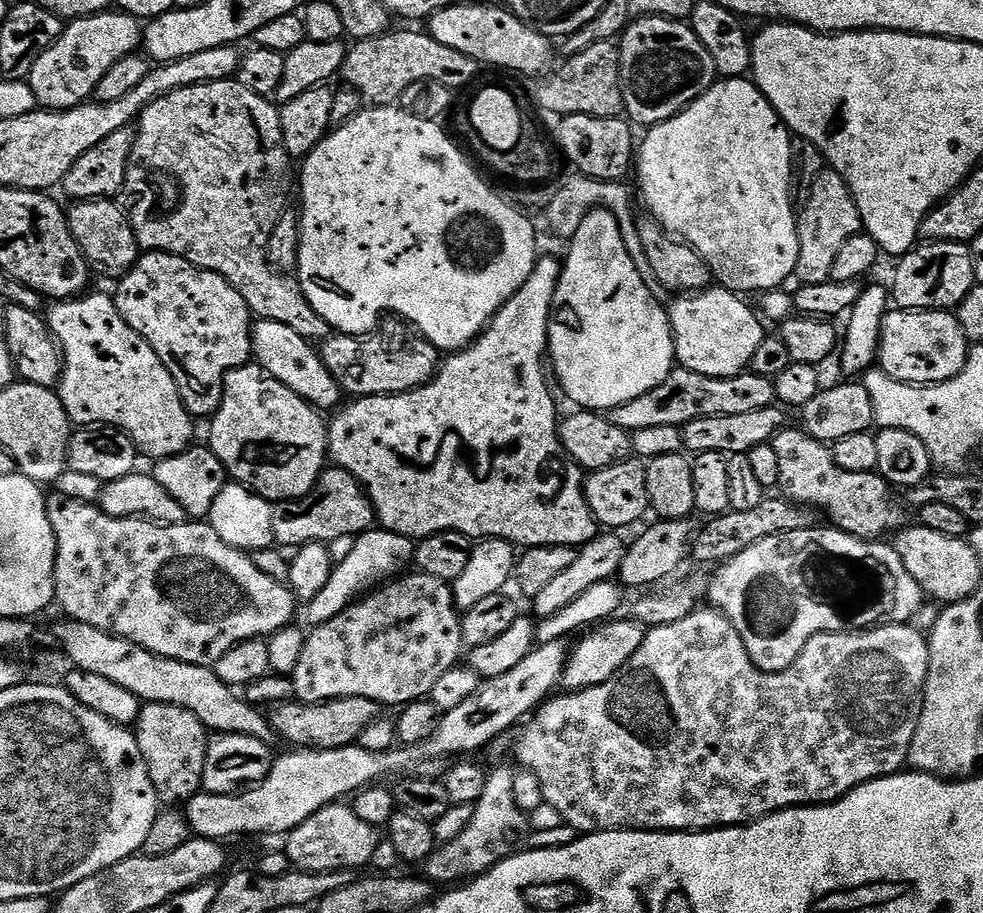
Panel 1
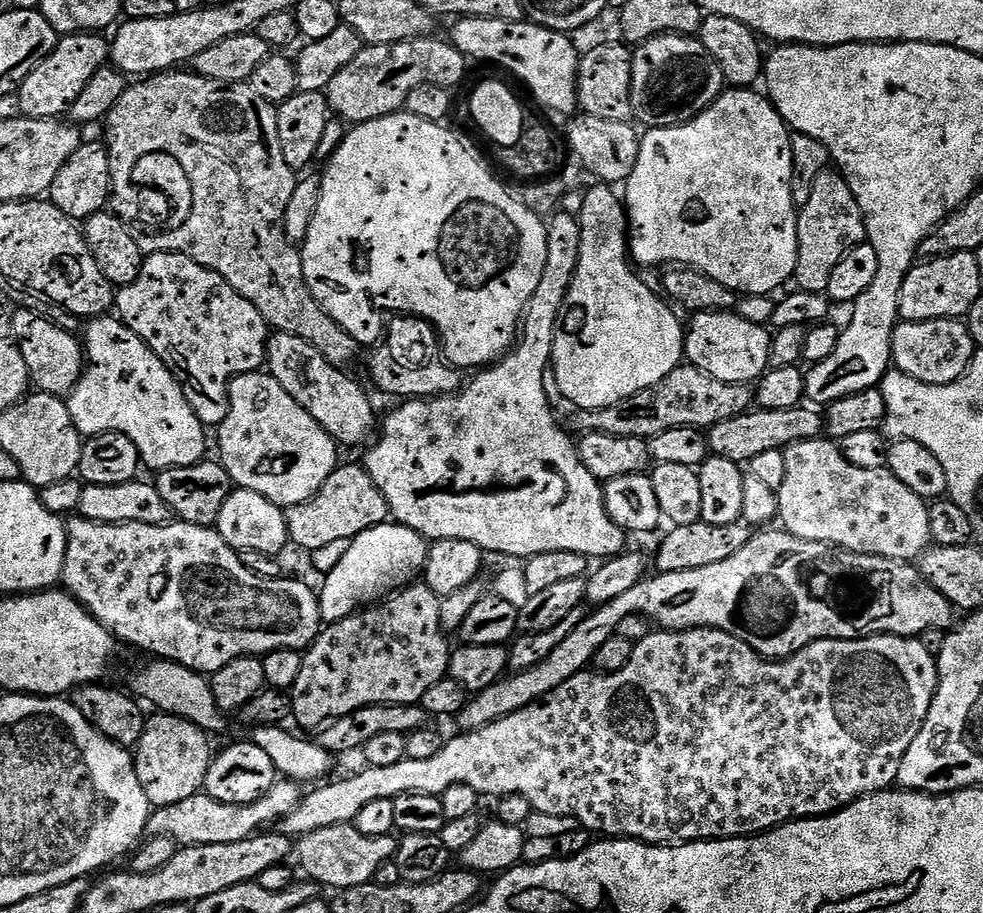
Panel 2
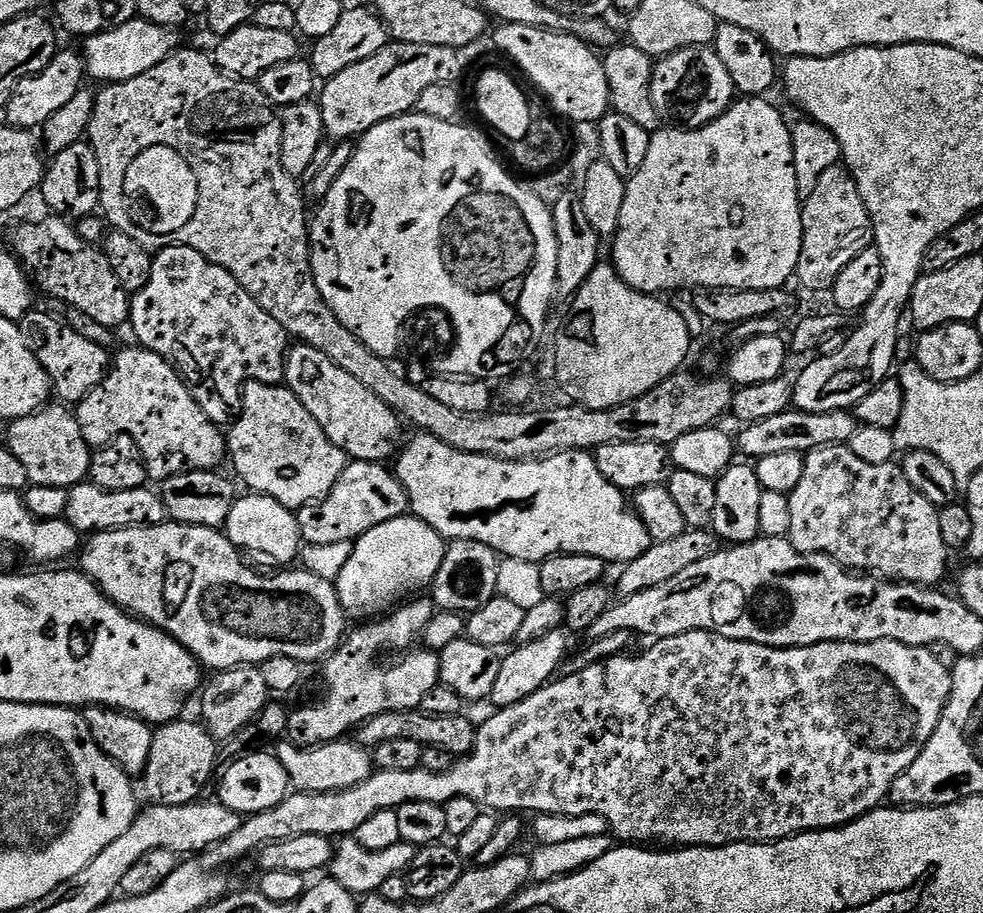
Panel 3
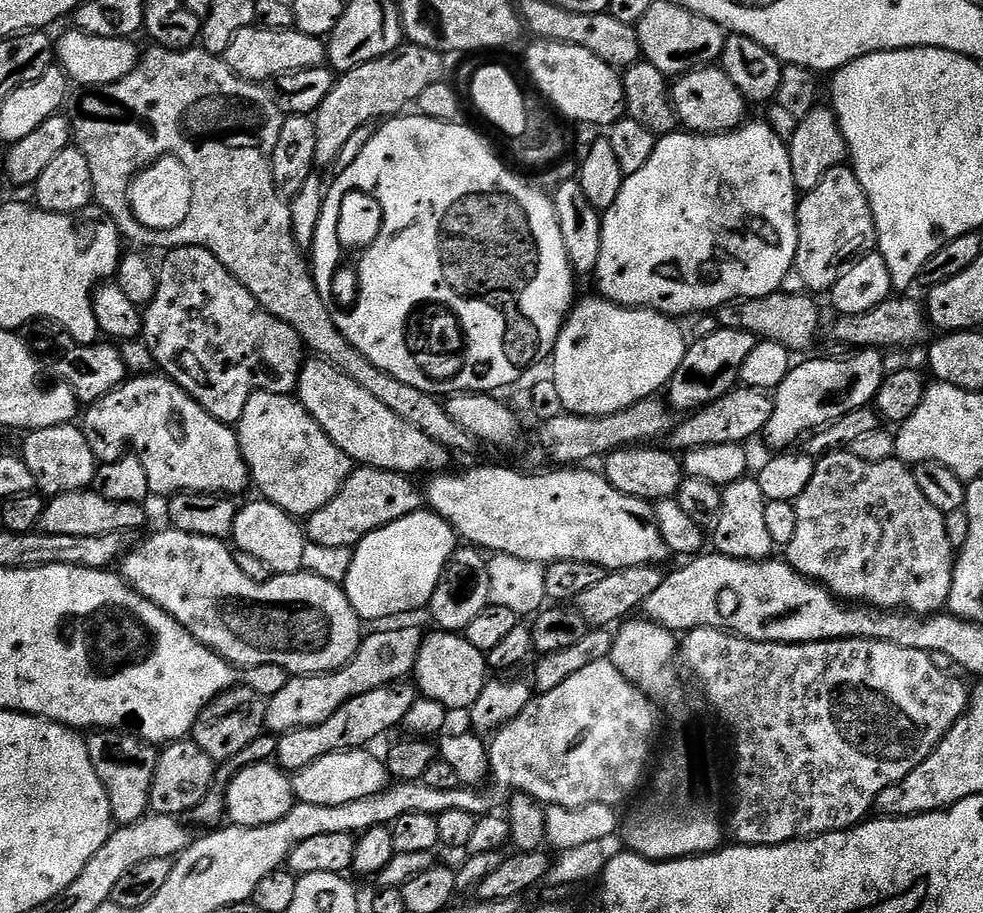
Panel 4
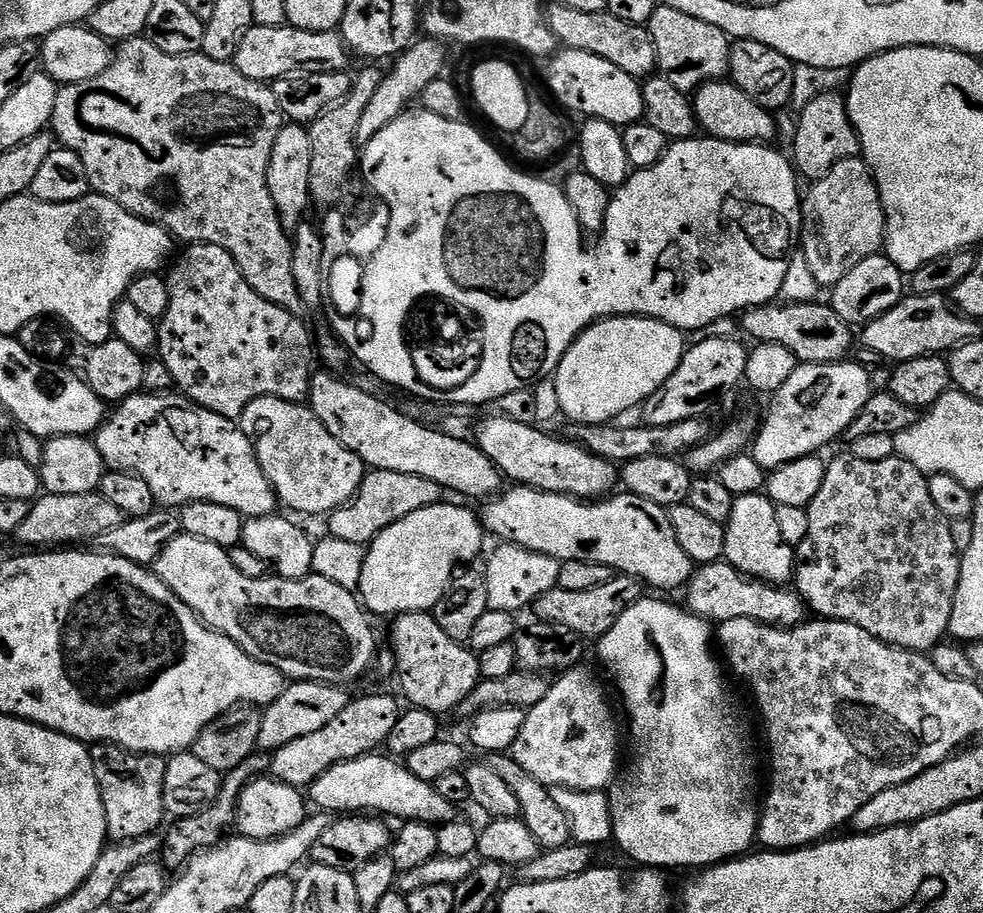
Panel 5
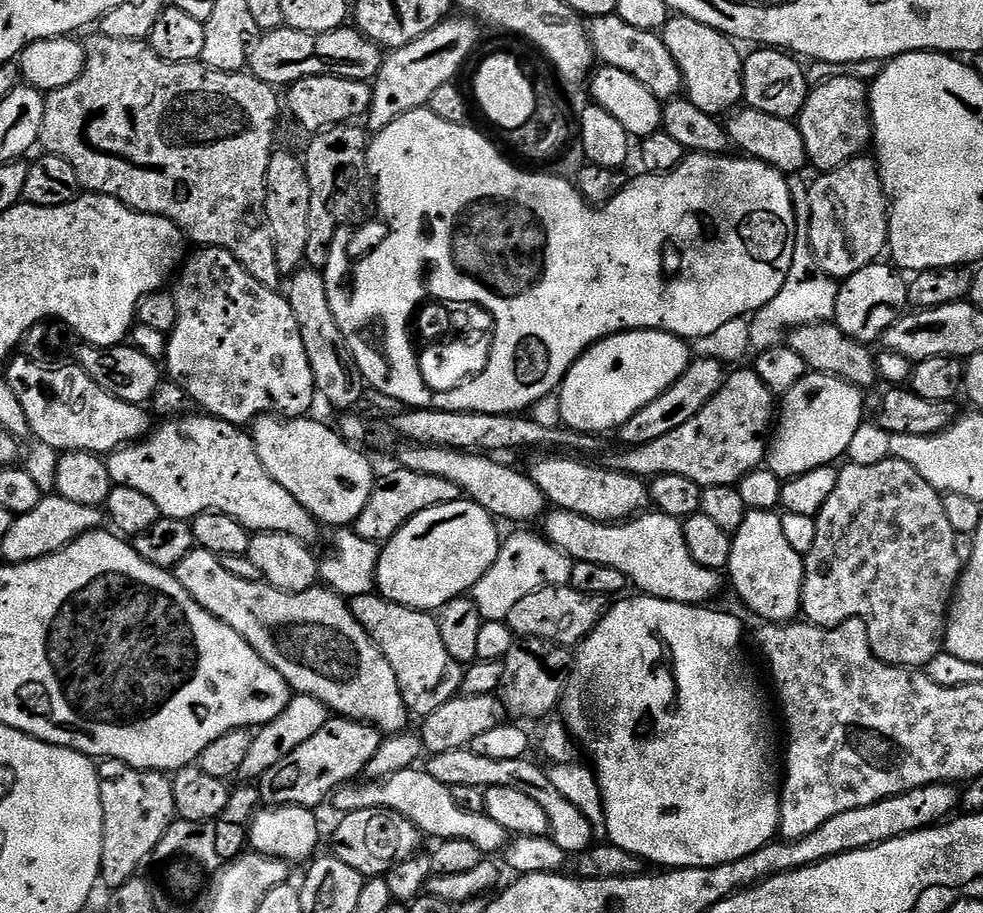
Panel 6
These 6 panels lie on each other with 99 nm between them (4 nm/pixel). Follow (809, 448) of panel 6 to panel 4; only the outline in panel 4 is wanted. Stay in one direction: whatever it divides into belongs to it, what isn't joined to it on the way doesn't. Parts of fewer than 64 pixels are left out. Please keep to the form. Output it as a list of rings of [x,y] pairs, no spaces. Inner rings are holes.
[[[866,348],[847,358],[823,358],[797,363],[774,392],[774,414],[762,433],[772,450],[784,450],[805,434],[832,424],[850,410],[869,407],[886,375],[883,351]]]

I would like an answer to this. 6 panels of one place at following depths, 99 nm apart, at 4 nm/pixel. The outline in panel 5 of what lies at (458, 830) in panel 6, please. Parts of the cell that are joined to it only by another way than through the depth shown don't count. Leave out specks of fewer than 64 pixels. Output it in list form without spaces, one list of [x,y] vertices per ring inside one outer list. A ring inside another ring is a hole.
[[[380,755],[354,758],[326,770],[326,774],[322,774],[311,786],[311,803],[313,800],[320,807],[317,809],[324,814],[383,814],[385,817],[397,816],[400,822],[421,820],[423,824],[433,826],[457,819],[457,805],[446,802],[446,798],[442,798],[433,785],[410,774],[399,759]]]

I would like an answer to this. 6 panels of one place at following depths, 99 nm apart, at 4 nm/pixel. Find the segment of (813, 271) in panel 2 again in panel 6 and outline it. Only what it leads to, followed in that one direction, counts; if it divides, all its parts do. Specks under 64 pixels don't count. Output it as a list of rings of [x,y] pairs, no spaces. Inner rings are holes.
[[[861,154],[842,166],[831,168],[830,171],[817,175],[817,180],[811,181],[809,244],[816,255],[821,269],[835,278],[847,278],[858,274],[866,266],[877,263],[880,255],[885,255],[888,247],[888,218],[890,215],[890,201],[884,190],[884,183],[880,177],[880,169],[875,159]]]

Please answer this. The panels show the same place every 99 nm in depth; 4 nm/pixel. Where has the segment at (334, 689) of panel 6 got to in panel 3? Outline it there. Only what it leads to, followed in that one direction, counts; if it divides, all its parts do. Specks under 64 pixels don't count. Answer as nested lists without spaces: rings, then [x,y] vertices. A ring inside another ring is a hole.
[[[165,522],[163,524],[151,524],[145,528],[123,528],[122,530],[114,530],[113,532],[98,532],[87,537],[79,556],[79,571],[83,572],[103,592],[105,598],[113,600],[128,615],[136,617],[137,620],[143,620],[144,623],[151,624],[154,628],[160,628],[167,636],[172,636],[205,669],[212,668],[211,670],[215,670],[216,672],[224,672],[227,668],[259,666],[270,658],[290,658],[291,660],[301,662],[317,660],[317,662],[320,662],[331,656],[332,651],[338,647],[346,635],[346,627],[344,628],[346,617],[340,605],[340,600],[336,597],[333,581],[315,577],[314,574],[305,570],[298,570],[298,572],[284,570],[281,571],[284,572],[281,576],[255,576],[240,561],[242,559],[241,553],[230,543],[227,535],[218,528]]]

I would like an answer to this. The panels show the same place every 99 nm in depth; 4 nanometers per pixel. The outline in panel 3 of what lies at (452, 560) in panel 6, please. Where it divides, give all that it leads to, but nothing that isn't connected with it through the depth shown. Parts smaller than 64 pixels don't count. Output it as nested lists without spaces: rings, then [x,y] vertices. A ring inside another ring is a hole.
[[[411,514],[382,522],[382,526],[374,526],[374,530],[362,534],[353,543],[353,553],[334,581],[336,597],[345,617],[352,619],[353,616],[356,622],[368,622],[383,617],[401,602],[423,593],[420,591],[423,588],[425,591],[438,574],[445,547],[443,536]]]

